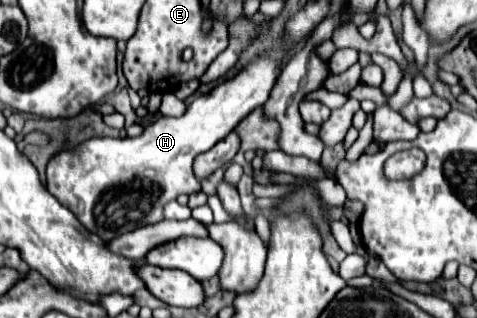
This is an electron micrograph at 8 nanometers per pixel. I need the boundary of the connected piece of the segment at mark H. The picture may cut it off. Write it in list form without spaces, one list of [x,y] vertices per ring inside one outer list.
[[[284,48],[262,54],[256,62],[252,62],[244,72],[236,78],[218,84],[210,94],[198,96],[180,118],[160,118],[154,124],[146,126],[142,136],[136,138],[90,138],[82,142],[74,152],[56,154],[46,168],[46,190],[60,200],[74,216],[78,216],[80,224],[88,230],[98,234],[102,240],[112,240],[114,236],[122,236],[134,228],[156,224],[164,218],[164,206],[176,200],[180,194],[194,194],[200,192],[200,182],[192,174],[192,160],[210,150],[216,142],[228,136],[236,124],[248,116],[254,108],[264,106],[270,96],[270,90],[278,78],[278,64],[284,56]]]

